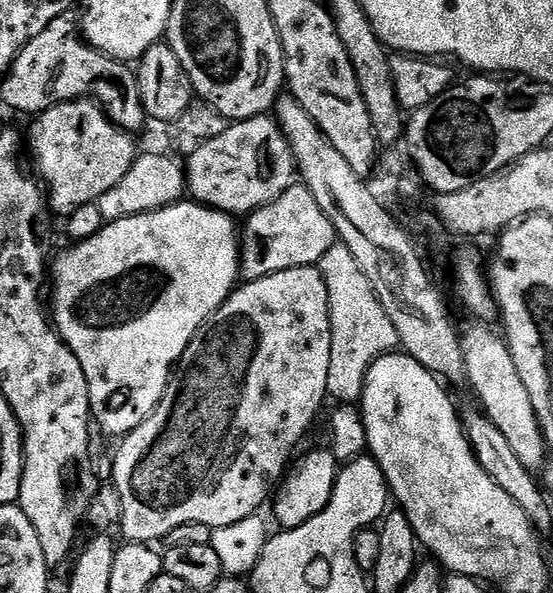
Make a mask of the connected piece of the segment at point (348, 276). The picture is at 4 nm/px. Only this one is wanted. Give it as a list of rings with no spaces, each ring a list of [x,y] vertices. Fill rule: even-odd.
[[[336,242],[316,267],[322,272],[328,286],[332,324],[332,366],[328,366],[328,396],[331,401],[338,400],[334,402],[339,405],[357,405],[362,399],[370,367],[399,347],[396,326],[392,326],[392,318],[384,314],[368,278],[362,276],[360,266],[356,266],[356,258],[352,258],[352,250],[348,250],[348,246]]]

